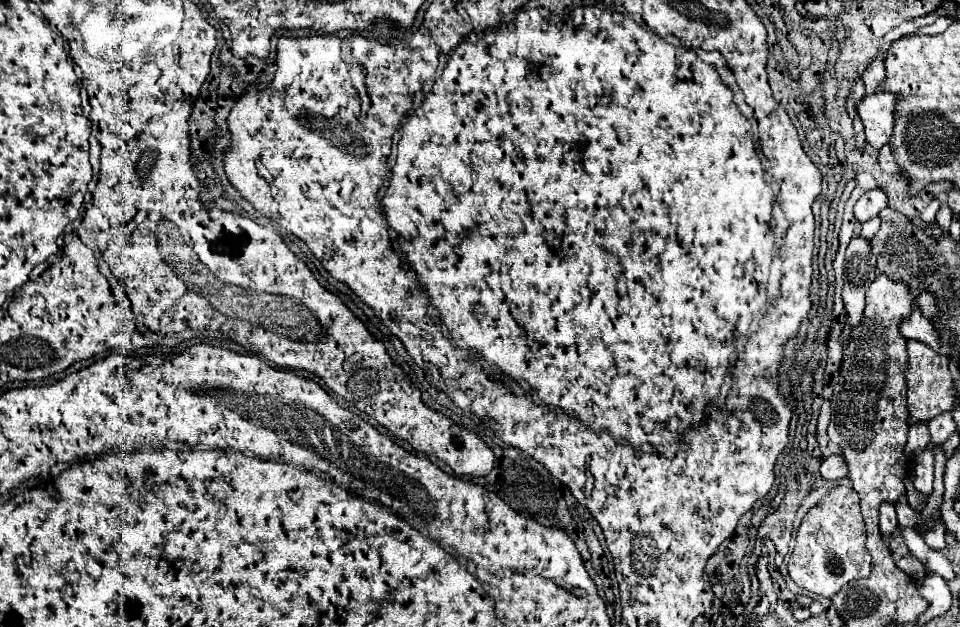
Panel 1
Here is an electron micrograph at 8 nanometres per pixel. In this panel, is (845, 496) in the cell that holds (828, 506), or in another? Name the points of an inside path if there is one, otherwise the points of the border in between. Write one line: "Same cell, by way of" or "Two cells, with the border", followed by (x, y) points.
Same cell, by way of (836, 500)

